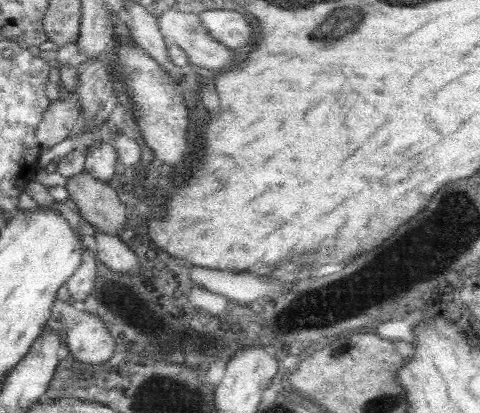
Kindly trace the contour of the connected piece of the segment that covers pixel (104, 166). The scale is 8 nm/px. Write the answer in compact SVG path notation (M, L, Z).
M100 143L88 149L86 173L92 173L104 183L112 183L118 173L118 149L114 143Z

